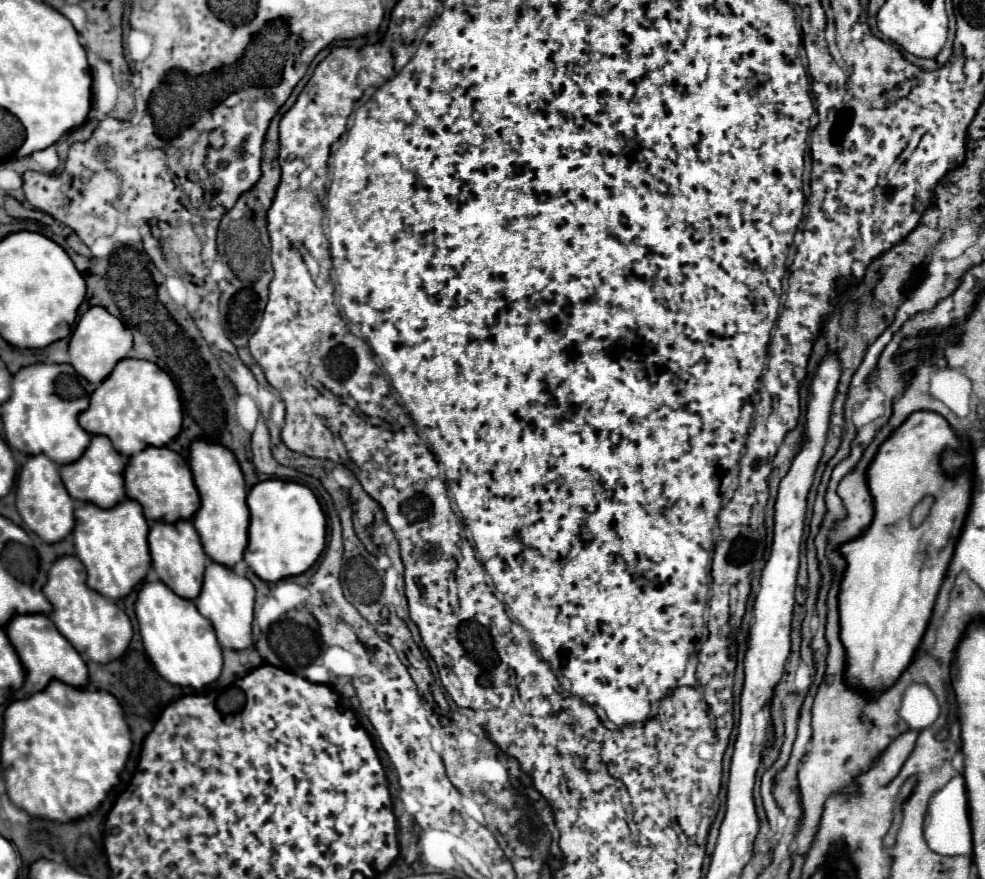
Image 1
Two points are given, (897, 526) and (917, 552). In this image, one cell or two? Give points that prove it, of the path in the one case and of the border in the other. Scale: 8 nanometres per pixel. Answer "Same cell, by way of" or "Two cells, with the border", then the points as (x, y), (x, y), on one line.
Same cell, by way of (907, 537)

